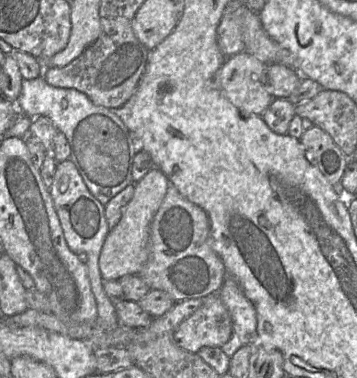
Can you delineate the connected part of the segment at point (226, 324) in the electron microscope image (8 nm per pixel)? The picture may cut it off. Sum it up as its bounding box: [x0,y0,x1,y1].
[173,293,232,353]

